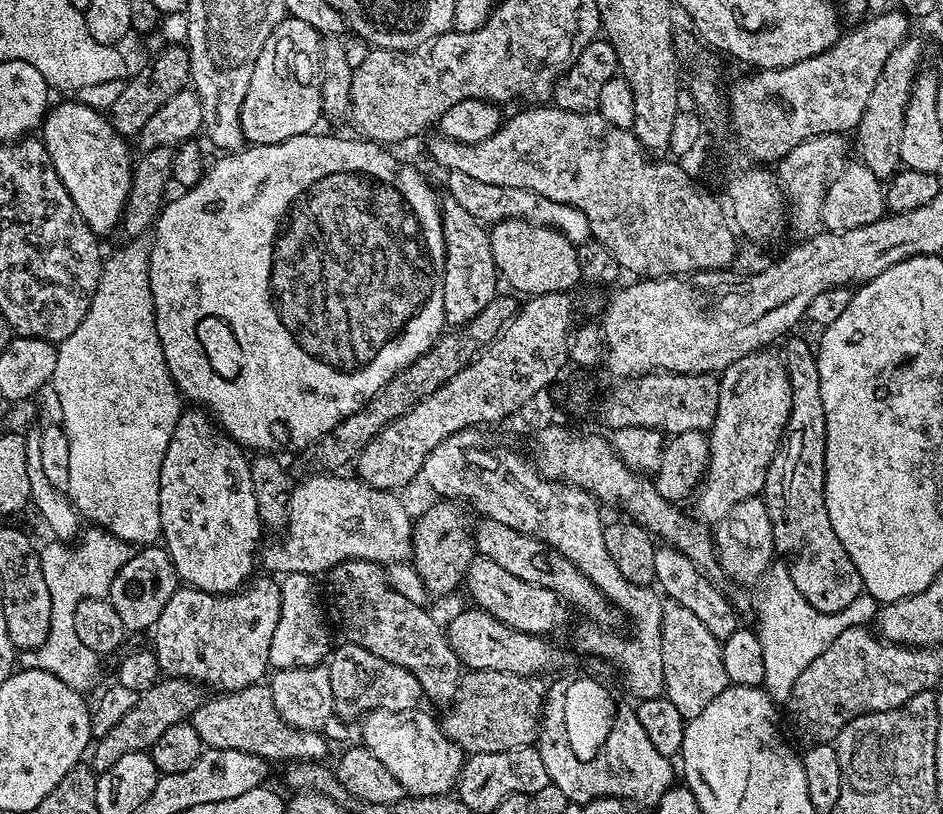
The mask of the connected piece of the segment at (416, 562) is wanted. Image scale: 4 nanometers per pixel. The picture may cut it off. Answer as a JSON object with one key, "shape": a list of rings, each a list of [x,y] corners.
{"shape":[[[443,498],[435,501],[412,525],[411,565],[416,568],[433,597],[448,596],[456,587],[465,583],[468,567],[474,559],[474,541],[470,520],[460,513],[459,503]]]}

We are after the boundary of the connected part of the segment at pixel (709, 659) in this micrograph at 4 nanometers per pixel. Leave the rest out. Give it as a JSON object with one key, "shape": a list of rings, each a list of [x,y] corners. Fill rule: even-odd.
{"shape":[[[667,599],[662,612],[662,670],[664,693],[685,720],[697,717],[722,690],[730,686],[723,665],[721,641],[686,606]]]}

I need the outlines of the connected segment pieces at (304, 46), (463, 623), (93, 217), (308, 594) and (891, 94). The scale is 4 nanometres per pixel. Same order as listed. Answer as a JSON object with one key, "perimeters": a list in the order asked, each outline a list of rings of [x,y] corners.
{"perimeters":[[[[288,16],[270,34],[254,74],[250,90],[242,102],[242,134],[249,145],[277,144],[291,136],[307,136],[319,120],[320,107],[320,42],[322,36],[314,26]]],[[[469,607],[446,624],[450,646],[465,669],[502,670],[506,674],[536,678],[539,672],[560,672],[567,666],[567,654],[558,645],[551,644],[547,635],[519,632],[508,628],[483,609]]],[[[68,98],[65,104],[49,107],[42,121],[42,139],[52,159],[62,186],[70,194],[78,214],[95,232],[104,238],[107,232],[121,227],[124,207],[132,185],[133,157],[128,157],[129,141],[116,132],[112,121],[103,111]]],[[[290,572],[279,581],[282,614],[278,618],[278,627],[274,629],[268,659],[273,669],[315,668],[323,665],[326,657],[333,651],[332,632],[328,629],[328,620],[320,605],[320,592],[312,580],[315,579],[309,573]]],[[[906,38],[886,58],[886,66],[882,66],[882,74],[878,74],[878,82],[874,82],[874,90],[866,101],[866,108],[854,129],[856,136],[856,152],[859,163],[862,163],[875,176],[887,178],[901,167],[898,154],[898,142],[902,138],[902,122],[906,112],[906,102],[912,92],[912,83],[916,73],[922,67],[920,59],[924,56],[924,44],[920,40]]]]}

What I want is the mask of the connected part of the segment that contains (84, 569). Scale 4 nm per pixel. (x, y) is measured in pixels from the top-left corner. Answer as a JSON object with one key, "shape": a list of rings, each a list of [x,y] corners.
{"shape":[[[95,526],[85,527],[73,544],[51,543],[39,549],[42,578],[46,578],[46,586],[50,589],[50,630],[42,646],[32,652],[19,653],[18,664],[21,669],[46,670],[46,674],[62,678],[62,682],[66,682],[66,686],[70,686],[75,692],[88,694],[100,676],[102,660],[94,654],[94,650],[89,650],[78,639],[74,630],[76,611],[84,600],[102,600],[107,597],[118,570],[126,566],[126,562],[130,562],[134,548],[105,528]]]}

